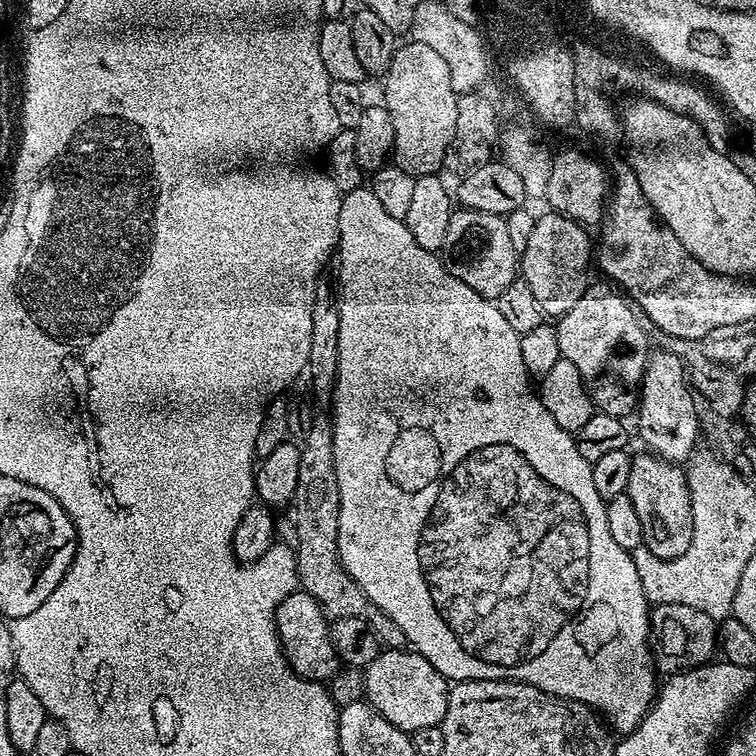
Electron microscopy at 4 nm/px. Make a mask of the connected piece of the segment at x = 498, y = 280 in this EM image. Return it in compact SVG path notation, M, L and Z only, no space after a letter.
M469 208L453 211L438 255L446 270L454 274L458 282L466 282L470 290L486 300L495 301L496 296L502 294L506 286L510 286L510 282L518 279L518 253L514 250L514 242L510 242L510 233L506 231L503 216Z

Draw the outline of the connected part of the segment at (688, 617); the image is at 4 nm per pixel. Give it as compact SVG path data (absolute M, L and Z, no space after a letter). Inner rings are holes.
M655 605L650 612L650 644L654 649L654 668L657 673L672 674L677 669L703 668L713 663L718 656L718 621L702 610L694 610L694 606Z

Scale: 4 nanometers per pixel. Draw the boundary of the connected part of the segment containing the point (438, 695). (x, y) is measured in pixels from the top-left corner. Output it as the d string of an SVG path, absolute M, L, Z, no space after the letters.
M404 648L381 650L378 658L363 669L364 692L369 704L386 722L413 734L423 727L443 725L448 705L449 681L439 670L415 650Z

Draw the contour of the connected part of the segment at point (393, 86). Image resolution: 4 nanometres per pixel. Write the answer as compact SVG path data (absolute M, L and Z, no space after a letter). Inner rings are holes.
M415 42L401 43L397 47L394 58L387 72L382 77L384 97L382 103L388 109L392 123L392 150L394 163L411 176L431 176L444 168L444 152L448 148L448 140L454 130L456 102L458 95L450 86L449 69L441 55L433 48Z

